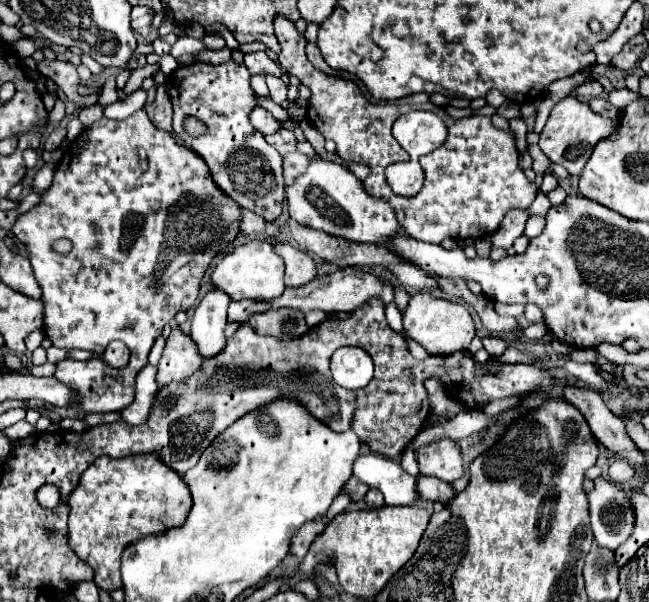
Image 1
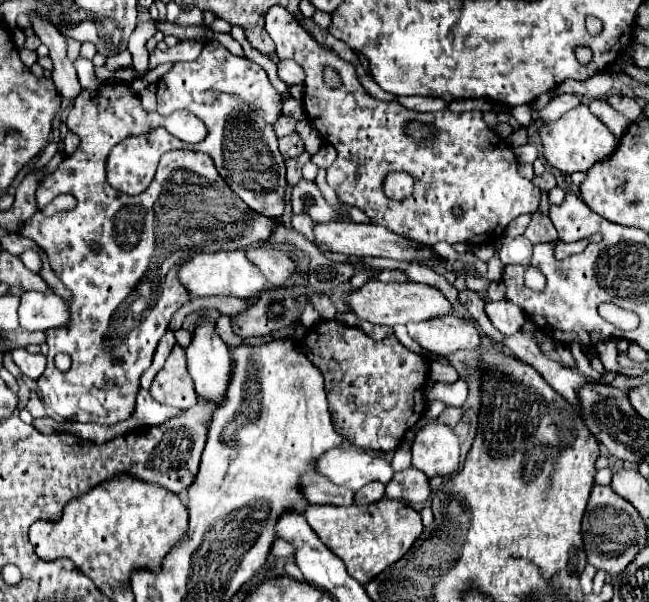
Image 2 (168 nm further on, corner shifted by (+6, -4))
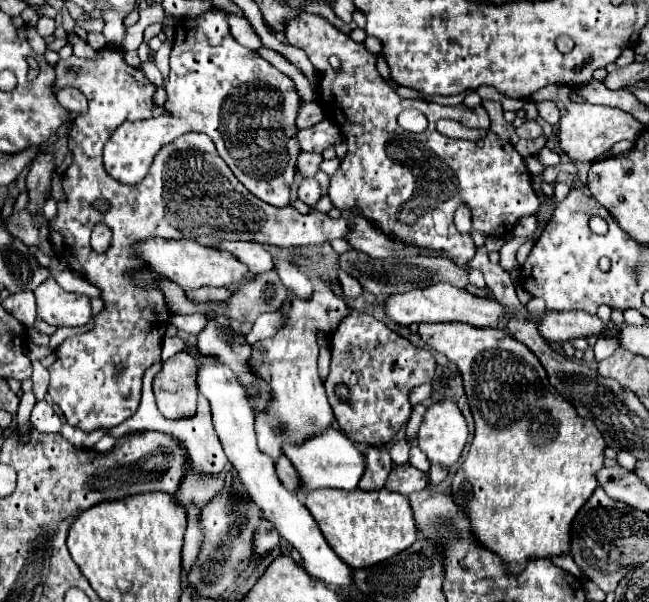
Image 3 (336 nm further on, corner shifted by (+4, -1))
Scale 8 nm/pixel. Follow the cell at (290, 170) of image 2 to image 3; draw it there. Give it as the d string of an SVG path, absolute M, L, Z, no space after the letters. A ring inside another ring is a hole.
M300 153L298 155L298 171L304 175L304 177L314 177L318 171L320 171L320 163L322 163L322 155L320 153Z

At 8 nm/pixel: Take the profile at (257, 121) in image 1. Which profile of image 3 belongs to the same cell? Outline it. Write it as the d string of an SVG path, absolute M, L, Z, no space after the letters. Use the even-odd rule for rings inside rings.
M308 101L308 103L302 105L296 123L298 123L298 129L306 129L306 127L312 127L312 125L320 123L322 119L326 119L324 109L320 109L320 105L316 101Z

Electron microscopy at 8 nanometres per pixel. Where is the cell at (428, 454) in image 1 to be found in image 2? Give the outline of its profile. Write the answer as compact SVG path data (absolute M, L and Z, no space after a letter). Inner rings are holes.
M444 424L424 426L412 444L412 466L428 478L452 476L460 464L460 444L452 428Z

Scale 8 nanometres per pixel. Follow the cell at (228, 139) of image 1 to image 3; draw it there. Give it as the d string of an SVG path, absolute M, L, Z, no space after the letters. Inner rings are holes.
M210 9L196 19L182 17L174 29L176 37L170 53L170 79L166 83L168 101L164 105L164 113L146 121L122 123L104 147L106 171L124 185L136 185L148 173L152 159L162 145L174 141L188 131L196 131L206 133L214 141L220 157L252 195L274 207L286 207L290 203L290 185L296 173L296 157L302 151L296 141L296 113L300 111L302 99L292 79L280 73L256 51L242 47L232 37L224 11Z

